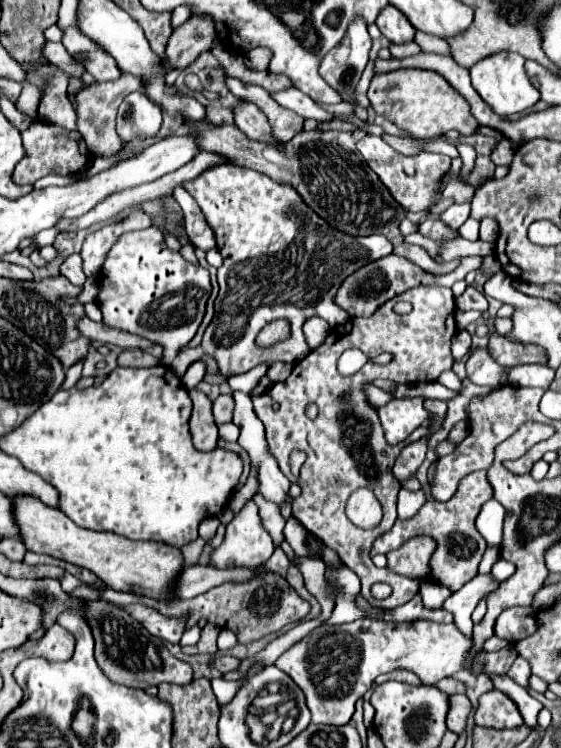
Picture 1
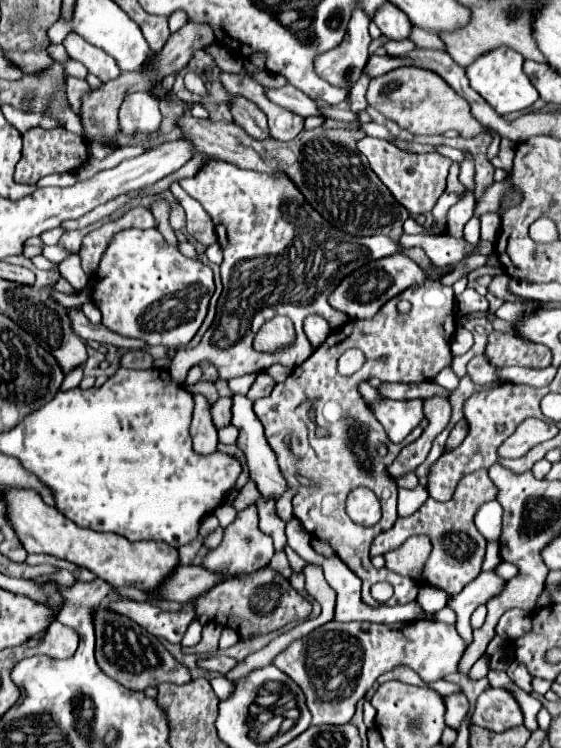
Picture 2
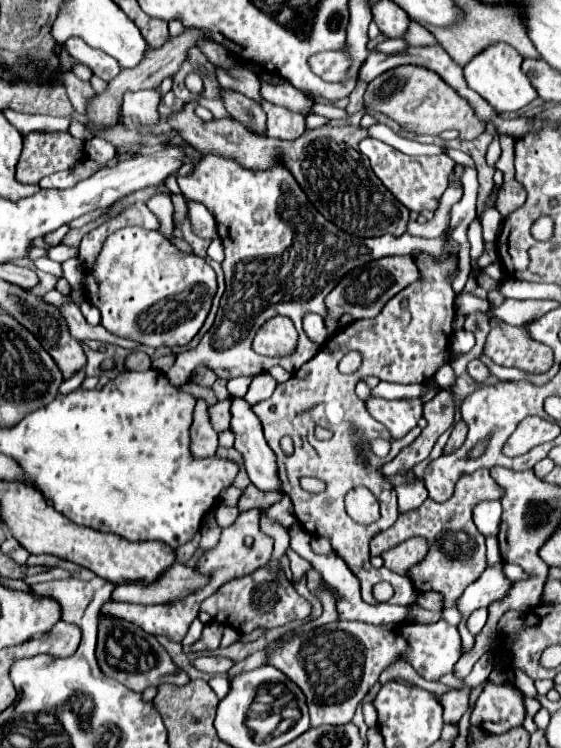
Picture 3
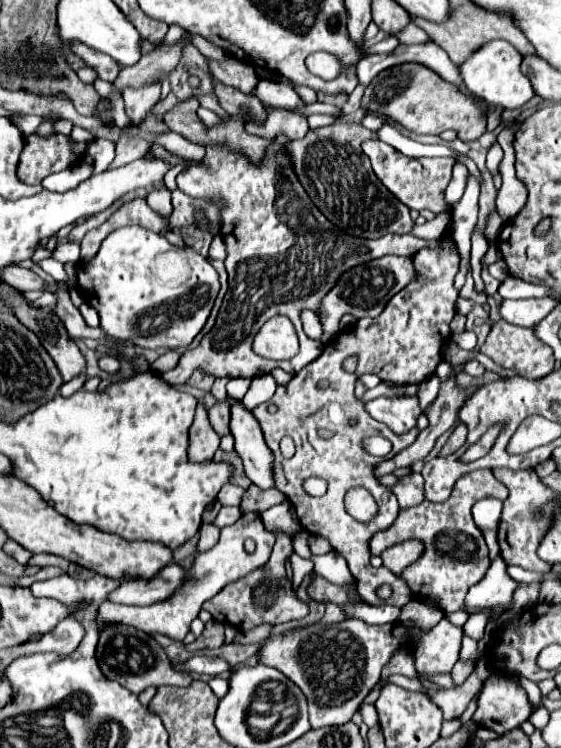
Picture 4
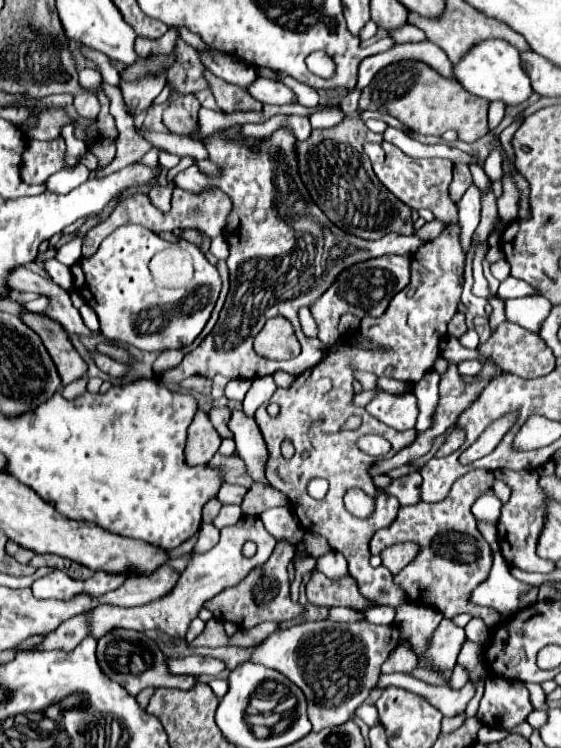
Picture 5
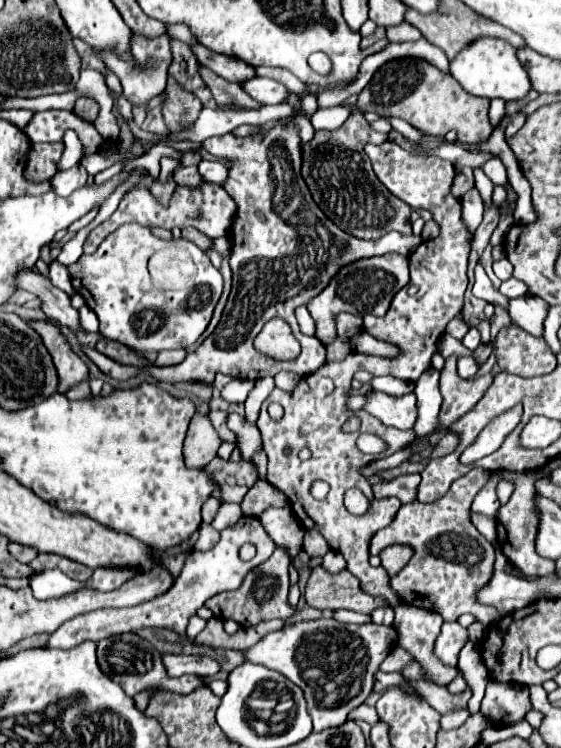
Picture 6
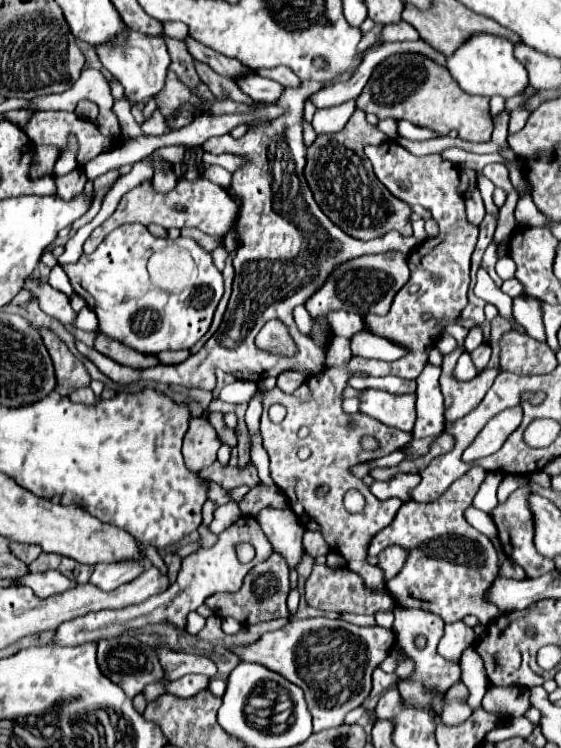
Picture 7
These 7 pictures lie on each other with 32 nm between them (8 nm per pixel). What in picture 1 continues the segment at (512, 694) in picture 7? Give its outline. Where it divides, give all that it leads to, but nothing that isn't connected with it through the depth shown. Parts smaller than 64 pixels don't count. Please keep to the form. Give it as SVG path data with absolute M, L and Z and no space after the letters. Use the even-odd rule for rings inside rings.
M492 690L480 696L480 704L476 708L476 724L490 728L516 728L524 724L516 704L500 690Z

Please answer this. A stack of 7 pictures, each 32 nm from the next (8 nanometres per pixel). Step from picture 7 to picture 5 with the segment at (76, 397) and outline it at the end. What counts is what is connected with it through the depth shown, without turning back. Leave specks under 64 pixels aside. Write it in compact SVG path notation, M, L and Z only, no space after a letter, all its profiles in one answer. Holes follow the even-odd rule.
M87 375L82 378L70 383L61 390L61 394L68 400L73 400L76 396L79 396L87 391L87 383L89 377Z

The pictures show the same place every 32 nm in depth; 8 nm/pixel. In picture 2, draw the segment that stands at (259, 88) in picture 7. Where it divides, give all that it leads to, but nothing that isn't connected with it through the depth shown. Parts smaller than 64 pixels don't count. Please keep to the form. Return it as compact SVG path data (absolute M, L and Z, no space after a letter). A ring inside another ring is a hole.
M286 84L284 88L278 88L278 90L266 90L268 92L268 98L296 114L300 114L302 118L308 118L308 116L324 116L318 108L318 104L306 96L304 92L300 92L298 88L294 88L292 84Z

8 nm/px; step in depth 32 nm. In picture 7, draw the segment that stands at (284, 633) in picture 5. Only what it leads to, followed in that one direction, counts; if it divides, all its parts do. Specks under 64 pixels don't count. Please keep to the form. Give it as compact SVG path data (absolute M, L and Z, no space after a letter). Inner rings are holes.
M310 618L310 620L288 622L284 628L264 634L252 646L240 646L240 648L230 648L230 650L236 652L244 662L262 664L262 666L282 674L286 680L294 682L296 686L300 686L304 690L308 710L314 720L314 732L320 732L324 728L334 728L334 726L344 724L346 714L354 708L358 708L368 698L368 694L372 690L372 672L390 654L394 644L396 644L396 634L382 626L354 626L354 624L348 624L342 620Z

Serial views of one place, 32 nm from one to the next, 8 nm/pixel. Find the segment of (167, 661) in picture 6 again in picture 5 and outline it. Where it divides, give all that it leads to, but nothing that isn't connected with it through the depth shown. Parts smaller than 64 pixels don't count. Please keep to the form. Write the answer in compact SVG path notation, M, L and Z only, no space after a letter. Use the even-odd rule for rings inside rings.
M188 656L188 658L168 658L168 668L174 674L218 676L220 672L226 670L226 664L210 656Z

